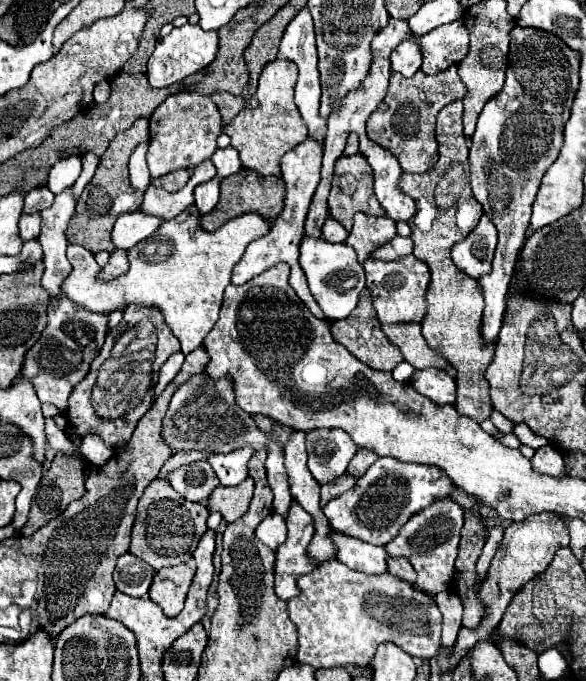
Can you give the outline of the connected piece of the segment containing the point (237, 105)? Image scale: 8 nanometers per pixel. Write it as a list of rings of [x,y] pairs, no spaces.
[[[219,92],[211,96],[213,102],[217,102],[217,108],[221,112],[223,124],[229,124],[243,108],[247,108],[247,102],[241,96],[229,96],[227,92]]]

